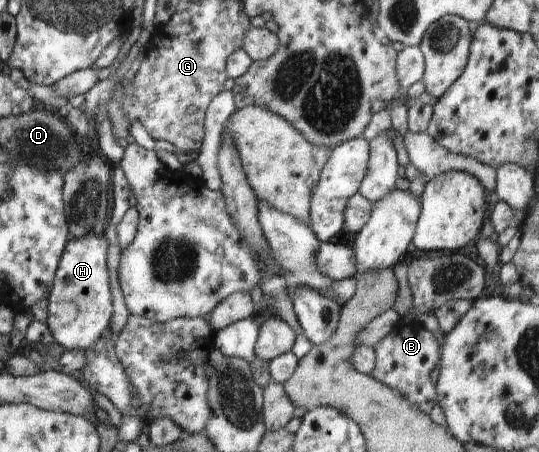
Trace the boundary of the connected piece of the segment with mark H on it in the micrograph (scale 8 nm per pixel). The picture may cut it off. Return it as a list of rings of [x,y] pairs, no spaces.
[[[87,234],[82,238],[68,241],[61,254],[49,294],[46,324],[54,341],[67,350],[81,349],[86,353],[91,346],[94,346],[101,334],[110,327],[113,302],[106,262],[109,244],[104,234]]]

